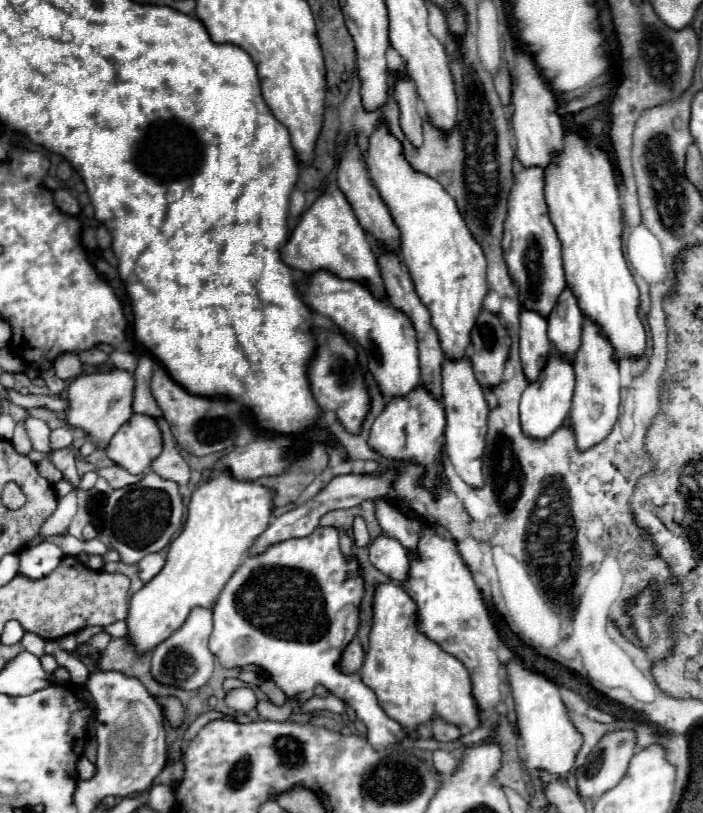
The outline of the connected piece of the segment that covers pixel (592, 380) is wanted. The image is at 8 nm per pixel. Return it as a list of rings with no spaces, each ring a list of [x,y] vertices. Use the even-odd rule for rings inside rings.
[[[584,318],[582,326],[582,344],[574,356],[574,372],[576,372],[576,388],[574,400],[570,410],[570,422],[576,434],[576,442],[580,450],[586,450],[598,442],[602,442],[616,418],[618,418],[618,404],[620,404],[620,374],[618,362],[614,360],[614,346],[608,336],[602,334],[600,324]]]

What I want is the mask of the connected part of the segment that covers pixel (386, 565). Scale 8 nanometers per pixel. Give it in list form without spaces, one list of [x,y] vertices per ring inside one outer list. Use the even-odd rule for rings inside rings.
[[[380,534],[370,542],[370,562],[396,582],[404,582],[410,568],[408,550],[388,534]]]

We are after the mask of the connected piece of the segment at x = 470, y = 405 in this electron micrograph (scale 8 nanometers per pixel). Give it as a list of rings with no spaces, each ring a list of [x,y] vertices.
[[[446,358],[442,364],[442,404],[446,410],[446,454],[454,464],[460,478],[474,488],[482,486],[482,454],[484,454],[484,436],[486,436],[486,418],[488,404],[478,384],[472,364],[468,358]]]

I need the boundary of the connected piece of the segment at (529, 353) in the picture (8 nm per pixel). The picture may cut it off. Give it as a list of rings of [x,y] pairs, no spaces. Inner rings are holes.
[[[534,310],[520,312],[520,358],[526,378],[532,382],[538,378],[544,362],[548,360],[552,346],[548,338],[548,320]]]

